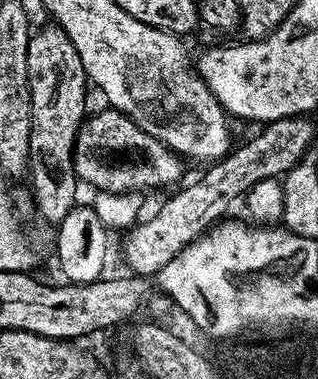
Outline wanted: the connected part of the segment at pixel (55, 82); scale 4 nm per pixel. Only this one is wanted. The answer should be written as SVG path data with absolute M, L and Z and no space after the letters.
M49 23L29 38L27 78L30 81L31 93L28 175L29 178L32 177L34 201L41 217L52 225L59 225L78 203L80 181L72 168L72 155L77 131L88 115L86 87L88 88L89 84L78 51L59 25Z

